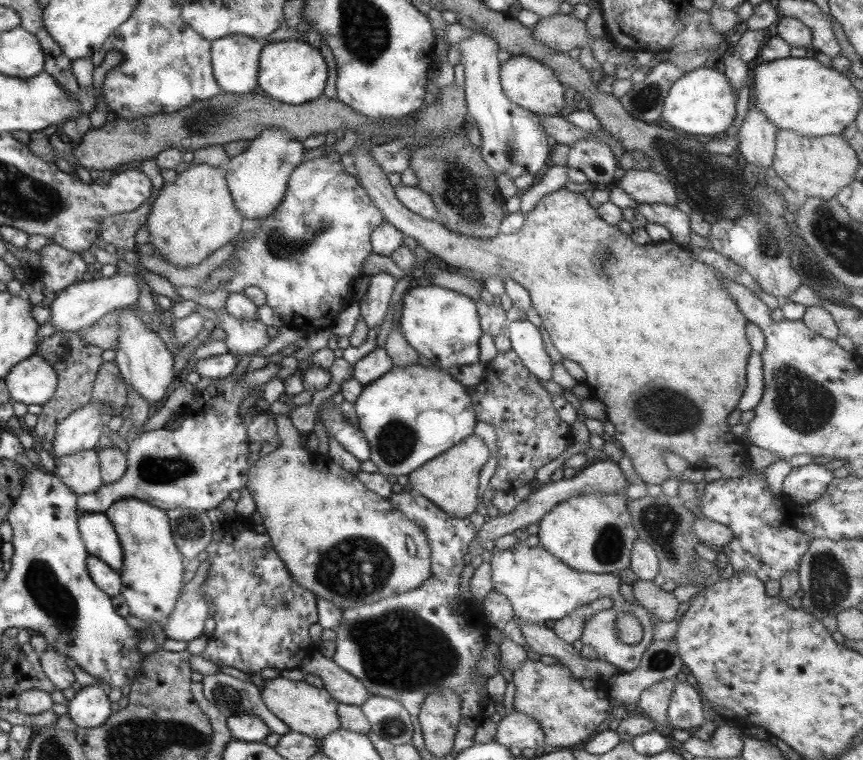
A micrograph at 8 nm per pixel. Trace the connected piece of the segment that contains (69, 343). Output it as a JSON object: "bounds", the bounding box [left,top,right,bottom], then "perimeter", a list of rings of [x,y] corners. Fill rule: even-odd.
{"bounds":[33,330,104,441],"perimeter":[[[83,330],[78,332],[63,331],[58,336],[45,337],[43,341],[39,342],[35,354],[42,357],[57,374],[55,393],[51,399],[42,404],[41,413],[37,415],[37,422],[33,429],[39,441],[53,441],[55,429],[61,420],[90,401],[92,385],[95,382],[99,365],[104,362],[101,357],[102,351],[101,348],[97,348],[93,344],[85,344]]]}

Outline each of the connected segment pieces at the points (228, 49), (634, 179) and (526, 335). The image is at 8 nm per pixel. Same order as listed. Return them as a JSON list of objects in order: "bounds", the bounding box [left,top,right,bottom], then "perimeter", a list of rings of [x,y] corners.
[{"bounds":[210,35,262,96],"perimeter":[[[243,35],[223,36],[210,43],[211,70],[221,92],[237,96],[253,93],[262,45],[262,41]]]},{"bounds":[617,170,678,207],"perimeter":[[[627,170],[617,183],[636,203],[669,204],[675,207],[675,200],[678,199],[670,183],[652,171]]]},{"bounds":[507,320,551,380],"perimeter":[[[515,320],[509,323],[507,338],[511,350],[518,356],[522,365],[538,380],[551,378],[551,359],[543,349],[539,329],[531,322]]]}]

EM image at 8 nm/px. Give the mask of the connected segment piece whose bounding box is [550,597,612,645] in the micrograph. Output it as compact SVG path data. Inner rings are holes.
M607 598L597 599L582 608L577 608L575 612L571 612L567 617L555 621L555 625L550 630L566 644L571 645L572 642L579 640L586 617L592 616L594 613L601 612L611 608L612 604Z

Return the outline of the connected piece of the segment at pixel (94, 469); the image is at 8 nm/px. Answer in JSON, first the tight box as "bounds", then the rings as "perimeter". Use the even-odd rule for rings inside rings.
{"bounds":[53,449,104,495],"perimeter":[[[92,449],[79,450],[53,459],[53,476],[56,476],[76,495],[91,494],[104,485],[101,481],[97,453]]]}

